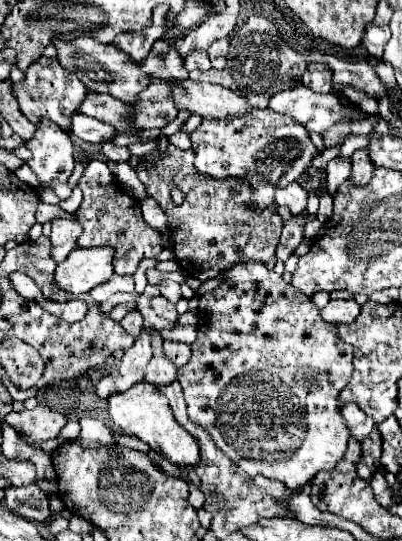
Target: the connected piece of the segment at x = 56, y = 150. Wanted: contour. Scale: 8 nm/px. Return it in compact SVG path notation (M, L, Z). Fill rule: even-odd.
M47 117L37 123L37 131L29 141L25 141L25 147L33 153L27 165L37 173L39 183L65 183L73 173L73 143L69 135Z

